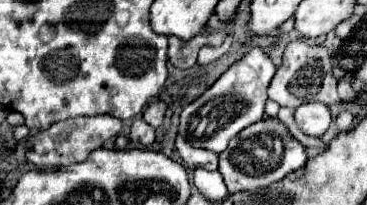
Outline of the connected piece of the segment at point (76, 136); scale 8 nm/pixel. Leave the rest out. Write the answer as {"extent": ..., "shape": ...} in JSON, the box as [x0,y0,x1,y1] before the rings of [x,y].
{"extent":[27,115,121,169],"shape":[[[93,115],[81,119],[65,119],[61,123],[53,123],[53,127],[39,131],[27,139],[27,161],[41,169],[59,169],[69,167],[73,163],[81,163],[89,157],[91,151],[99,149],[105,141],[117,137],[121,133],[121,121],[113,115]]]}

